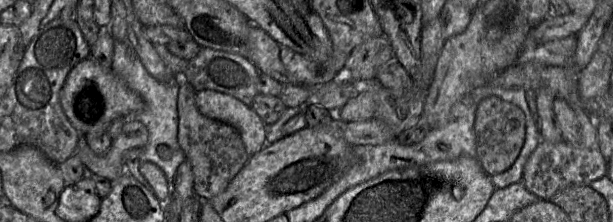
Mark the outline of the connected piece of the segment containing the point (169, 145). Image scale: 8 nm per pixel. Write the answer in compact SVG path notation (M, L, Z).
M115 40L112 70L126 85L136 92L144 101L142 111L136 114L134 119L142 122L148 129L149 139L143 147L140 162L152 162L156 164L165 174L170 187L170 197L173 192L173 182L179 166L186 160L185 154L178 144L178 110L177 100L181 80L175 83L165 83L152 77L132 47L126 42Z

